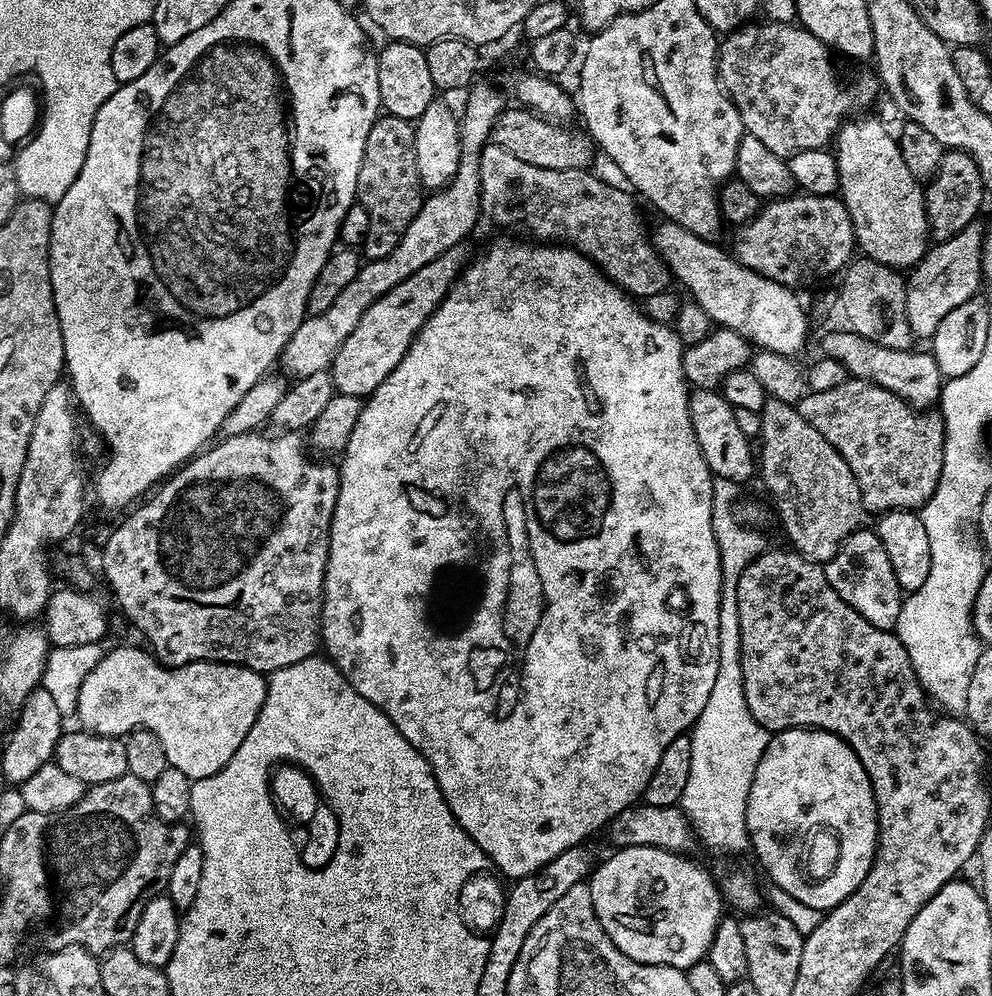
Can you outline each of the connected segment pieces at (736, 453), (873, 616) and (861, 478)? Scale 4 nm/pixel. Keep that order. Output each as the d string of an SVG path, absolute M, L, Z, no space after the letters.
M692 388L688 409L698 446L702 450L702 458L706 458L706 466L712 471L713 477L726 478L741 486L747 485L747 480L752 475L757 475L758 460L754 455L754 444L752 448L739 418L736 417L737 409L714 388Z
M866 528L856 529L844 540L838 554L825 563L824 569L827 581L834 587L835 593L856 613L862 614L878 629L884 631L895 629L904 601L904 592L898 586L889 555L886 554L875 531Z
M855 378L845 379L844 383L821 392L809 391L800 400L798 411L838 454L842 454L858 482L860 502L867 511L869 508L875 514L883 514L894 510L919 510L934 494L942 474L944 453L944 419L939 411L917 410L898 394L869 380Z

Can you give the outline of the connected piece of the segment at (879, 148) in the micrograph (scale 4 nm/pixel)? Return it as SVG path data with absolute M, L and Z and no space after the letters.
M868 116L865 120L856 120L857 118L849 119L847 122L840 125L840 131L836 134L834 141L834 155L836 159L837 174L839 176L839 195L842 197L844 204L848 208L848 213L852 219L852 231L856 233L858 248L860 248L865 257L869 260L876 260L880 264L886 264L889 268L897 270L908 270L920 263L926 249L930 244L930 229L928 226L928 215L924 209L924 188L921 181L914 178L914 174L910 174L910 169L907 168L906 162L902 162L902 154L900 146L895 135L888 133L888 128L880 120L875 120L874 117Z

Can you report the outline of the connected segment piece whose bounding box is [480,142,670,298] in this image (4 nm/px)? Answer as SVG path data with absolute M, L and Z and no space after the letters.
M487 143L480 150L480 211L485 217L492 216L496 224L504 228L528 227L533 237L548 242L561 232L567 243L576 251L587 253L595 260L600 271L609 280L615 280L625 292L636 298L658 294L669 287L670 271L663 257L653 247L653 241L640 229L640 212L632 201L631 191L623 192L582 168L570 170L546 170L542 166L530 166L530 162L522 162L522 158L514 158L510 150L502 150L502 146Z

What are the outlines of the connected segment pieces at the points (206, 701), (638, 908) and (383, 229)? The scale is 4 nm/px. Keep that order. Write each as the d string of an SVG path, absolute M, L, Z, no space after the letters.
M116 648L113 652L110 652L110 650L105 651L101 660L90 670L89 676L82 682L80 692L77 695L74 716L75 719L80 719L79 727L83 731L93 732L99 736L123 738L129 732L137 730L152 732L158 738L158 742L162 742L162 750L166 750L169 765L182 770L182 774L186 774L189 780L194 781L206 778L210 774L218 774L218 770L222 770L222 766L226 766L226 762L230 762L230 758L234 758L234 750L238 750L238 746L242 746L242 738L246 738L246 734L250 734L250 726L254 726L254 722L264 705L267 693L267 679L261 673L241 664L223 664L220 660L192 660L188 664L183 664L181 668L170 668L161 664L151 651L145 650L143 652L140 648Z
M634 846L633 848L622 848L613 851L613 856L609 860L601 859L596 867L590 873L590 879L587 881L590 894L594 898L594 914L598 914L598 922L602 926L602 930L606 930L606 934L614 942L614 946L618 946L618 950L622 950L624 956L629 956L634 962L639 964L669 964L671 968L687 970L694 962L705 959L708 955L708 947L714 938L714 930L718 926L718 922L722 919L722 911L720 912L720 904L722 905L722 892L712 881L712 876L708 872L703 872L694 861L688 860L687 855L678 852L667 852L664 848L651 848L650 846Z
M387 114L377 115L370 126L370 134L366 134L355 203L361 204L370 217L369 237L362 245L363 255L368 260L380 260L394 250L397 237L408 229L425 202L426 196L418 174L415 137L416 125L413 121Z

